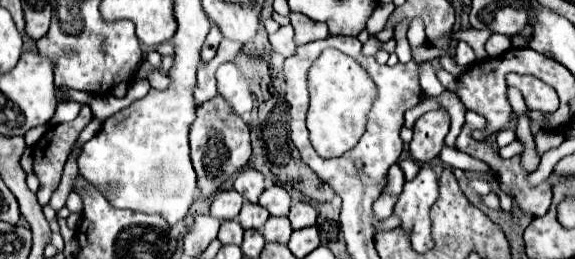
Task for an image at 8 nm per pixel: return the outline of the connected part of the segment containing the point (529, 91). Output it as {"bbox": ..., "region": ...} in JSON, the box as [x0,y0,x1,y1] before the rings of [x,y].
{"bbox":[507,73,559,113],"region":[[[509,73],[507,75],[507,87],[519,89],[527,107],[531,111],[543,111],[543,113],[553,113],[559,107],[559,97],[553,87],[543,83],[541,79],[533,75],[519,75],[519,73]]]}

